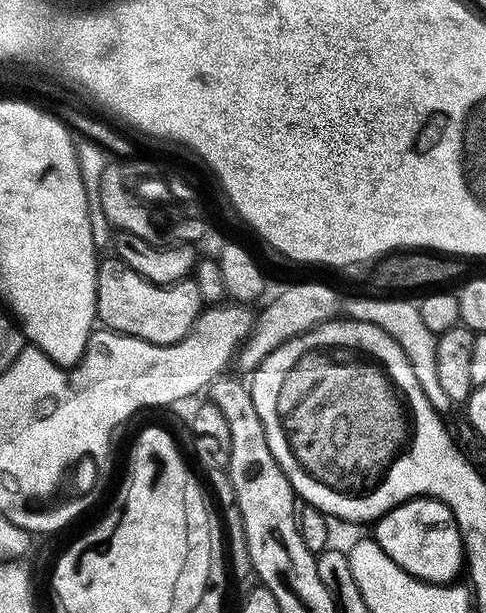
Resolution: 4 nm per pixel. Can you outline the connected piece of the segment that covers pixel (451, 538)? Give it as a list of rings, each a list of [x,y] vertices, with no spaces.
[[[412,499],[403,503],[398,509],[394,509],[389,515],[375,524],[374,538],[380,548],[406,573],[413,575],[415,579],[421,579],[423,583],[439,583],[441,585],[452,585],[466,567],[466,556],[464,553],[464,533],[461,531],[454,513],[442,501],[437,499]]]

